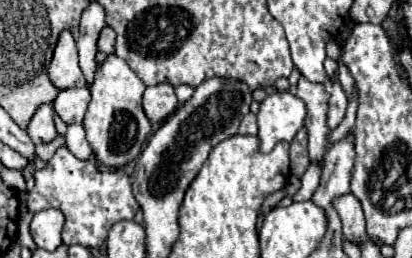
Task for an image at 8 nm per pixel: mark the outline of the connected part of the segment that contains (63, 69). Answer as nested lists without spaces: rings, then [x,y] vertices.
[[[63,31],[59,35],[53,61],[49,67],[49,79],[57,89],[69,89],[69,87],[85,87],[87,81],[81,73],[79,61],[77,61],[77,45],[73,41],[71,31]]]

